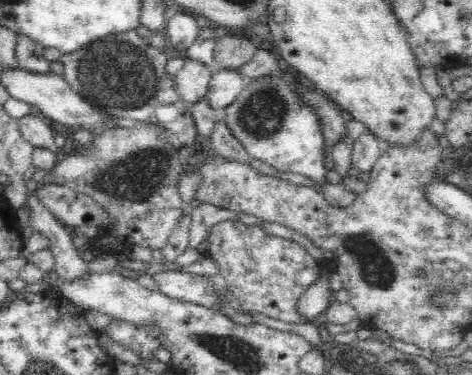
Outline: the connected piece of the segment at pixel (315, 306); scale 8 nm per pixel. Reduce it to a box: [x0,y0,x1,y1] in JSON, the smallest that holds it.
[298,269,332,321]

